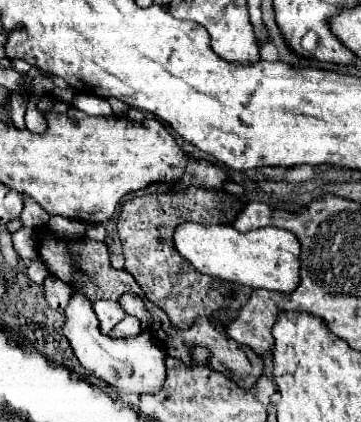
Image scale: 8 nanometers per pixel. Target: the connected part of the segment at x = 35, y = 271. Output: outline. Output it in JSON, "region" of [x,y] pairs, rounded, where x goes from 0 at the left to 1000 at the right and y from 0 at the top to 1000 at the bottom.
{"region":[[[91,614],[91,623],[80,628],[75,647],[80,647],[80,661],[86,661],[91,671],[102,671],[102,675],[114,675],[114,671],[125,666],[125,656],[136,652],[136,642],[125,637],[125,628],[119,628],[114,614]]]}

